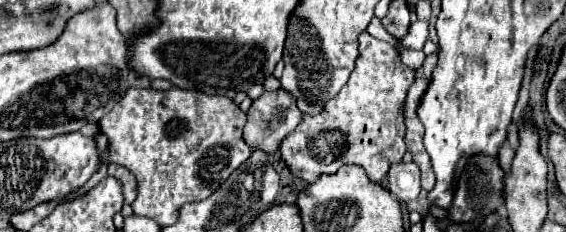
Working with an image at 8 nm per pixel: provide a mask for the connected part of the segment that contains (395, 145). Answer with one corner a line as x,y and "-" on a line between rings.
364,31
360,35
360,55
356,59
354,71
348,77
348,83
340,89
336,97
332,97
326,103
326,109
322,109
322,113
318,113
316,117
306,117
306,115
302,117
300,125
280,145
282,161
286,163
292,175
304,179
306,183
314,183
320,175
332,175
342,165
350,163
364,167
370,181
378,183
380,179
386,177
390,165
402,161
402,155
406,153
404,145
406,129
402,123
402,109
412,83
414,83
414,69
406,67
400,61
400,53
392,45
374,39

